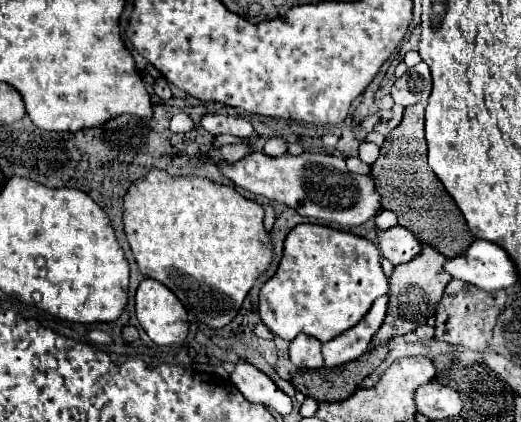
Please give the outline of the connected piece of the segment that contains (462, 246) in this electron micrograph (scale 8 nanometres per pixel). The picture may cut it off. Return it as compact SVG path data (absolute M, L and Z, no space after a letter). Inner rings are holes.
M420 101L404 109L404 117L398 127L394 127L382 147L380 157L372 165L372 179L382 197L382 207L396 213L398 223L412 231L416 239L438 249L446 257L458 257L468 249L468 243L474 243L466 219L462 217L458 205L448 195L440 179L434 175L426 161L426 139L424 133L424 115L426 101Z

